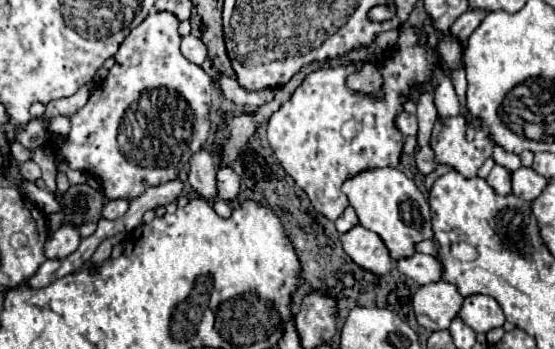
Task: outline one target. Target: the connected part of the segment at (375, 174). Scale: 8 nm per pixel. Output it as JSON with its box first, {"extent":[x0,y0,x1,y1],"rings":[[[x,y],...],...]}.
{"extent":[342,167,432,259],"rings":[[[376,167],[360,171],[344,181],[342,191],[354,207],[360,225],[382,237],[392,259],[408,257],[408,253],[414,253],[414,245],[418,241],[432,239],[432,213],[428,201],[414,181],[408,179],[400,169]]]}

